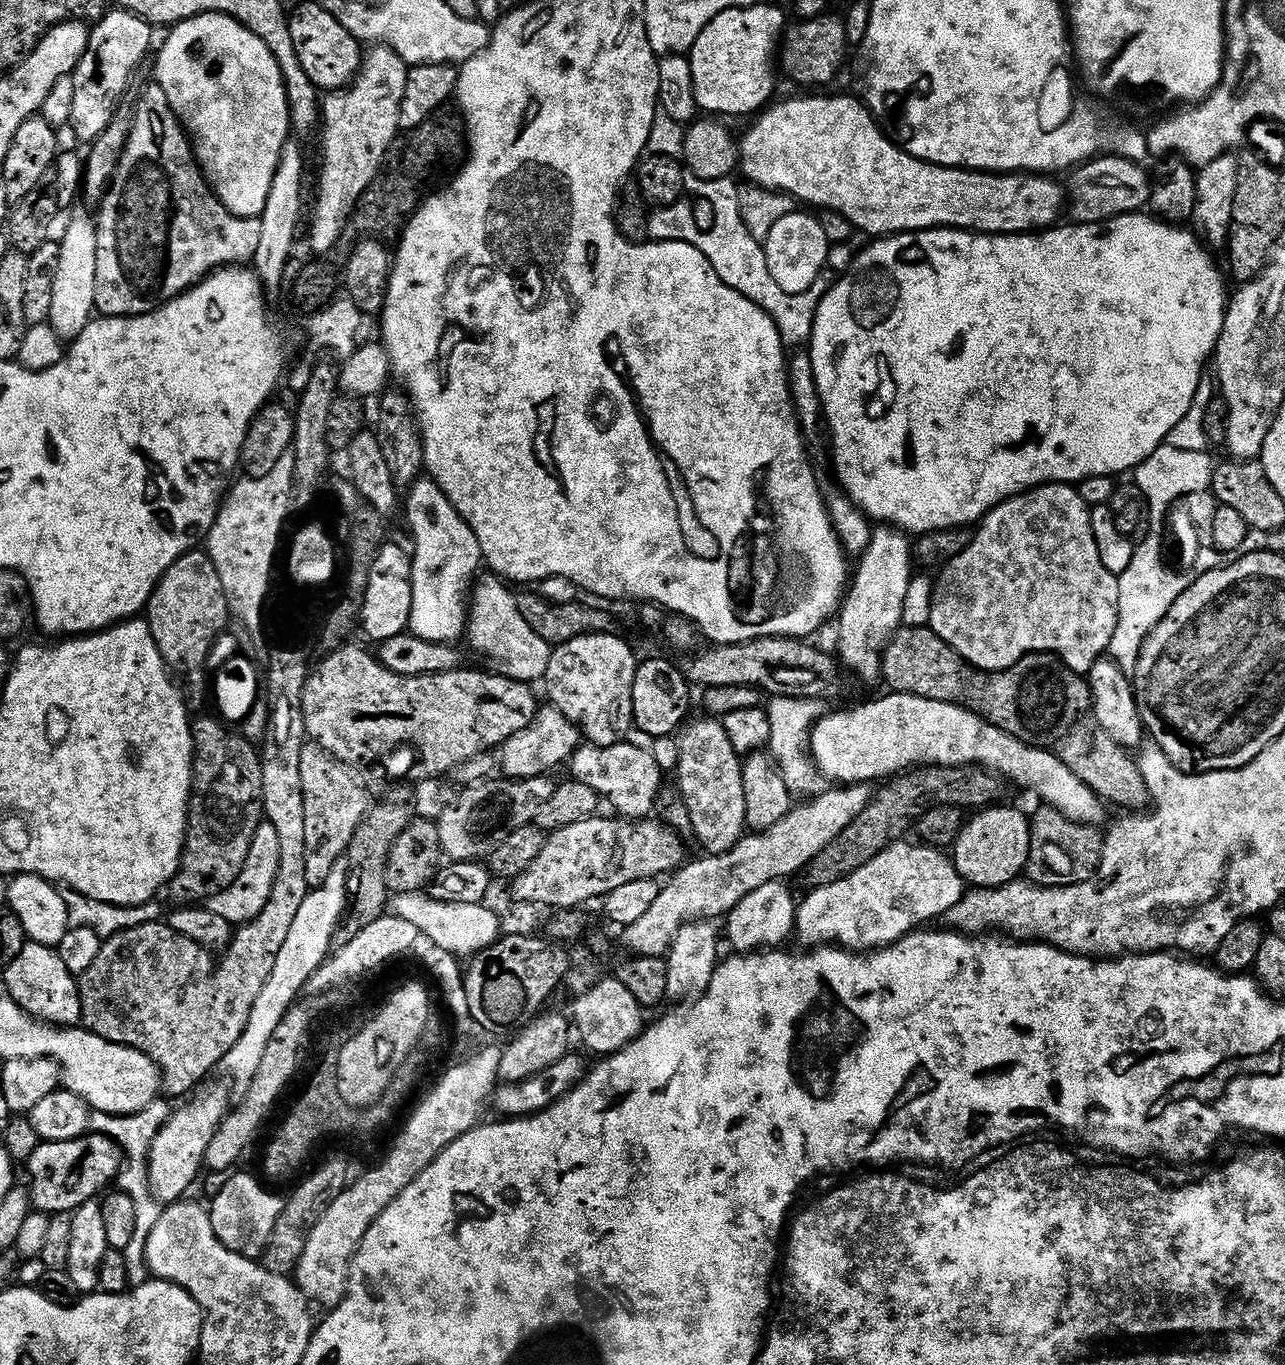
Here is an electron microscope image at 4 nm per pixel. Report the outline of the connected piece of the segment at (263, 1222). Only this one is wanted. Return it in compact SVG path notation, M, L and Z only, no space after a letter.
M232 1174L220 1188L220 1193L212 1200L210 1215L214 1234L231 1252L242 1254L248 1260L263 1257L264 1251L274 1234L274 1226L282 1214L285 1201L279 1200L272 1192L260 1188L260 1184L252 1176L236 1176Z

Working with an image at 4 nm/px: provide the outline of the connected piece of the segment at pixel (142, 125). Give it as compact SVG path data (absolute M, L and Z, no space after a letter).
M149 83L150 86L140 96L140 105L136 108L136 116L131 117L132 132L128 136L128 141L124 147L124 153L120 159L120 167L114 177L114 183L110 188L110 195L107 195L99 205L100 217L95 217L96 241L98 242L98 278L96 279L96 312L101 317L109 316L146 316L149 312L156 312L164 305L177 300L190 288L196 287L202 280L208 279L213 272L227 268L229 266L244 266L255 261L256 251L260 245L260 226L255 219L241 220L238 216L231 216L230 213L216 199L211 187L206 183L203 172L196 162L188 133L184 130L184 125L180 119L172 113L172 108L168 105L166 94L162 86L158 83Z

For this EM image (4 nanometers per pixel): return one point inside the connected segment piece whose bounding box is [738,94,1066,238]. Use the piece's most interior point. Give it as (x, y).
(828, 151)

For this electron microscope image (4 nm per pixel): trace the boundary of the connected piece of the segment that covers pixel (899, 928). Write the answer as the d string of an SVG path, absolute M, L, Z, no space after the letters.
M923 842L892 844L878 858L866 862L862 870L854 870L830 886L812 888L805 900L799 901L796 910L795 939L800 939L805 949L815 950L825 946L835 946L857 954L867 954L887 948L919 929L928 926L931 920L939 921L966 895L966 885L958 874L956 865L941 849Z

